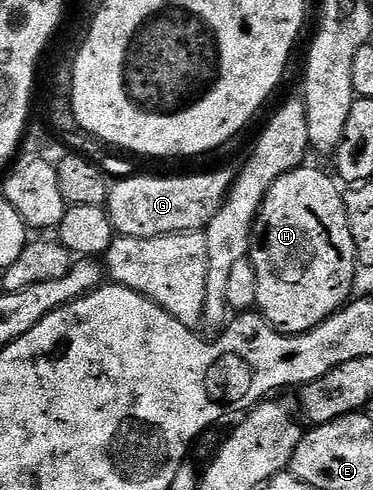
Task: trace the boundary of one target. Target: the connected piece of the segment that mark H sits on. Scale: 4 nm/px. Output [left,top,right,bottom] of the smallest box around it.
[248,165,357,334]

